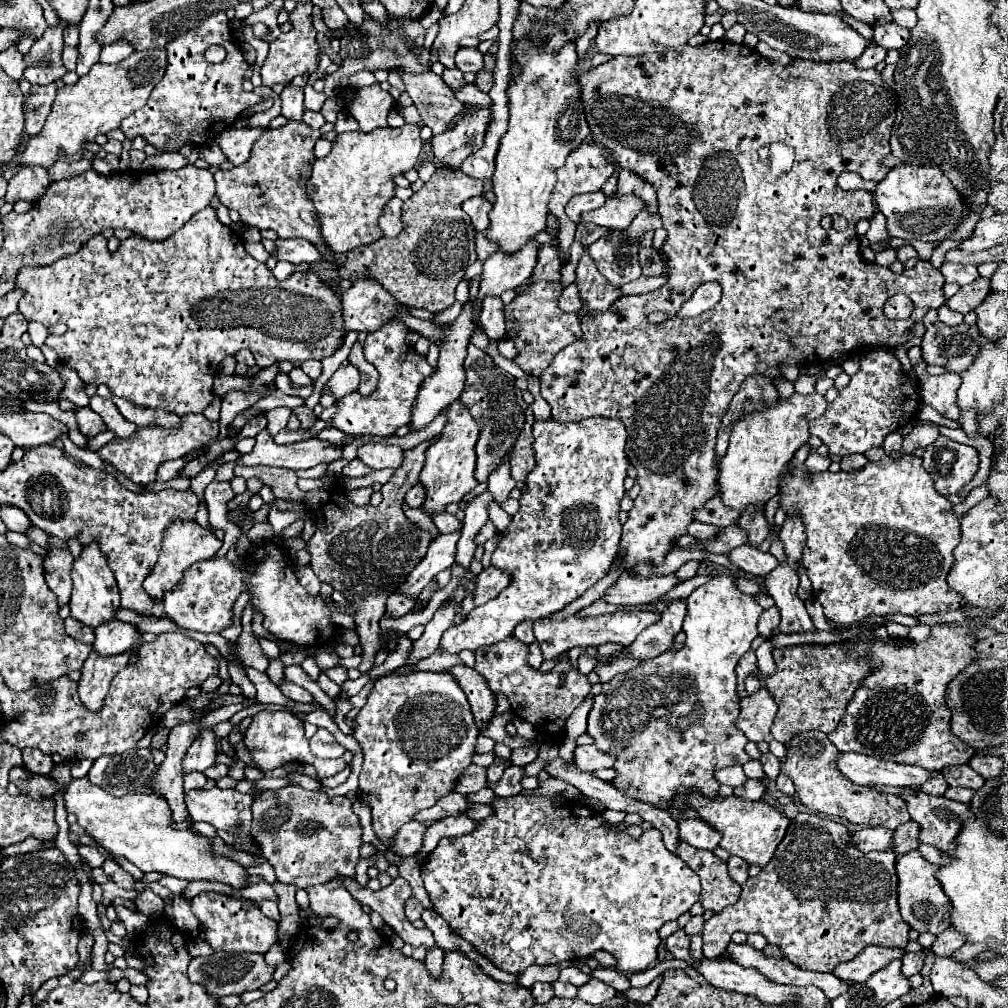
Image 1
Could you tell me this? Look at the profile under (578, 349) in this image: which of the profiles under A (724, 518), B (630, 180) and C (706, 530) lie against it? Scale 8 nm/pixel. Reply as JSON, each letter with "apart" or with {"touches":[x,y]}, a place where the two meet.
{"A":{"touches":[703,506]},"B":{"touches":[646,182]},"C":{"touches":[689,524]}}

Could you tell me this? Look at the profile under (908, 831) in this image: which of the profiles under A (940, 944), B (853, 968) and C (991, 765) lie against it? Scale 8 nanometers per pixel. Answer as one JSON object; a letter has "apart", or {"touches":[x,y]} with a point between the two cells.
{"A":"apart","B":"apart","C":"apart"}

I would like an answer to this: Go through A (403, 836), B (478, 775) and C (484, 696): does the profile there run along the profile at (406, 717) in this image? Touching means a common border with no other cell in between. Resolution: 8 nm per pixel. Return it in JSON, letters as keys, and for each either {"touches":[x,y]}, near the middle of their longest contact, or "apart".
{"A":{"touches":[398,830]},"B":{"touches":[460,775]},"C":{"touches":[466,697]}}

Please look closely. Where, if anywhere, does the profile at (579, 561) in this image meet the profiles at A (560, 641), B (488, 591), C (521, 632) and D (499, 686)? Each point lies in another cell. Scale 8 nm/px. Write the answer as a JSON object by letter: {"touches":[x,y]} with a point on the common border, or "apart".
{"A":{"touches":[541,618]},"B":{"touches":[502,589]},"C":{"touches":[521,622]},"D":{"touches":[494,643]}}

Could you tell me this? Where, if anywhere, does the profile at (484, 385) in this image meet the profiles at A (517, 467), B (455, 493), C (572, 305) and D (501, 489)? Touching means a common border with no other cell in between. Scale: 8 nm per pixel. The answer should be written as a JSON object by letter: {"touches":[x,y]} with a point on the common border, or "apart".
{"A":{"touches":[520,431]},"B":{"touches":[477,438]},"C":"apart","D":{"touches":[496,467]}}

